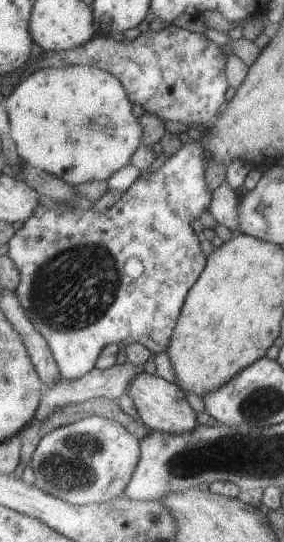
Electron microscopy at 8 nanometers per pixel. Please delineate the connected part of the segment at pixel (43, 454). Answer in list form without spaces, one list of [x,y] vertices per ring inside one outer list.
[[[89,416],[70,425],[53,429],[41,437],[33,451],[29,466],[35,475],[34,485],[37,489],[69,505],[83,506],[89,503],[109,502],[111,499],[121,497],[138,461],[139,443],[136,438],[114,420],[102,416]]]

